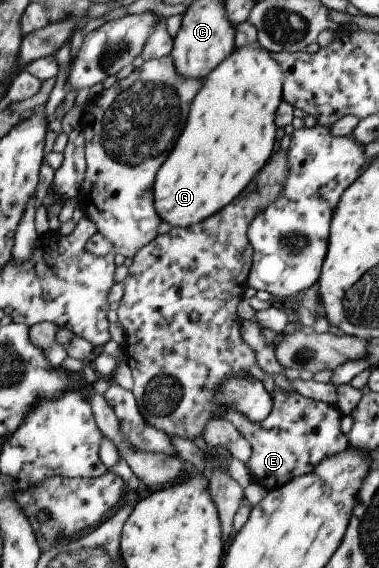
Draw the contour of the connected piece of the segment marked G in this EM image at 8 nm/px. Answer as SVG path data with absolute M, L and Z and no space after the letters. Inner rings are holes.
M256 43L253 45L246 45L246 47L240 47L240 49L234 48L233 51L224 57L216 67L208 73L202 81L202 85L200 85L200 91L196 93L196 97L192 99L192 103L190 103L190 111L188 111L188 119L186 119L186 127L184 127L184 131L180 133L180 137L178 137L178 141L174 143L174 147L172 147L172 151L168 153L168 157L162 165L160 165L160 169L158 169L156 173L156 177L154 177L154 183L152 183L152 195L154 195L154 211L156 211L156 215L160 215L160 219L162 221L168 223L170 227L190 227L194 223L198 223L198 221L203 221L210 217L210 215L214 215L225 207L228 203L231 203L238 194L250 183L252 177L255 177L260 169L267 163L269 159L272 148L275 142L275 127L274 127L274 115L276 113L276 109L278 105L280 105L280 101L282 100L282 81L283 81L283 72L280 70L280 65L274 61L274 55L271 52L265 51L261 49Z

